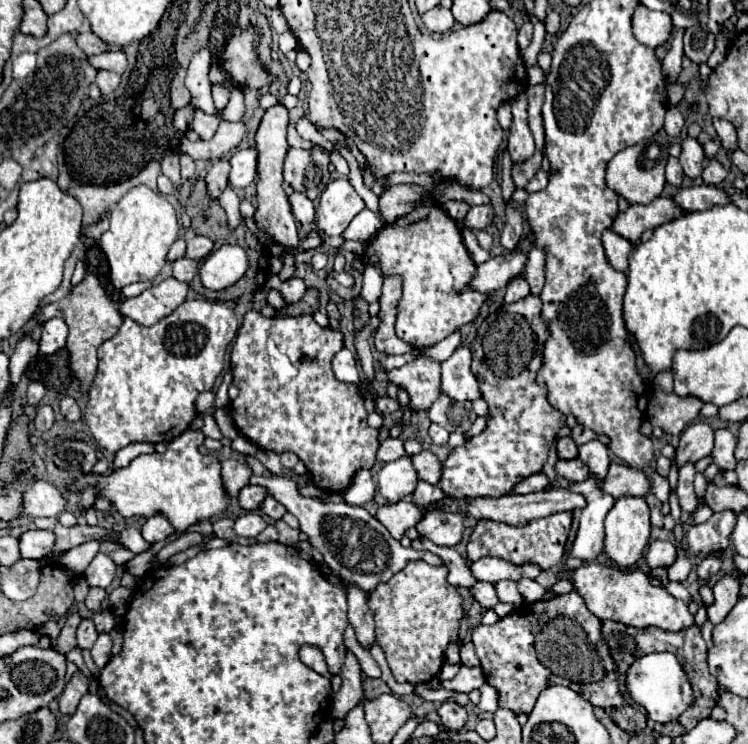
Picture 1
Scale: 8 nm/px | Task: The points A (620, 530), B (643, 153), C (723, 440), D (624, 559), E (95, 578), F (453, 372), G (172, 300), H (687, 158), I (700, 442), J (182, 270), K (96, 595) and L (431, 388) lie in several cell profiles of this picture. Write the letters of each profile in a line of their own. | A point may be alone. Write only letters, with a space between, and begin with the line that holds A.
A D
B
C
E
F
G
H
I
J
K
L

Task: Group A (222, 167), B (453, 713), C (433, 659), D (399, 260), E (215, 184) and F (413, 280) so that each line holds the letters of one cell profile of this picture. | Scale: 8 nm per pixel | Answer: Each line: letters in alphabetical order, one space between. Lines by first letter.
A E
B
C
D F

